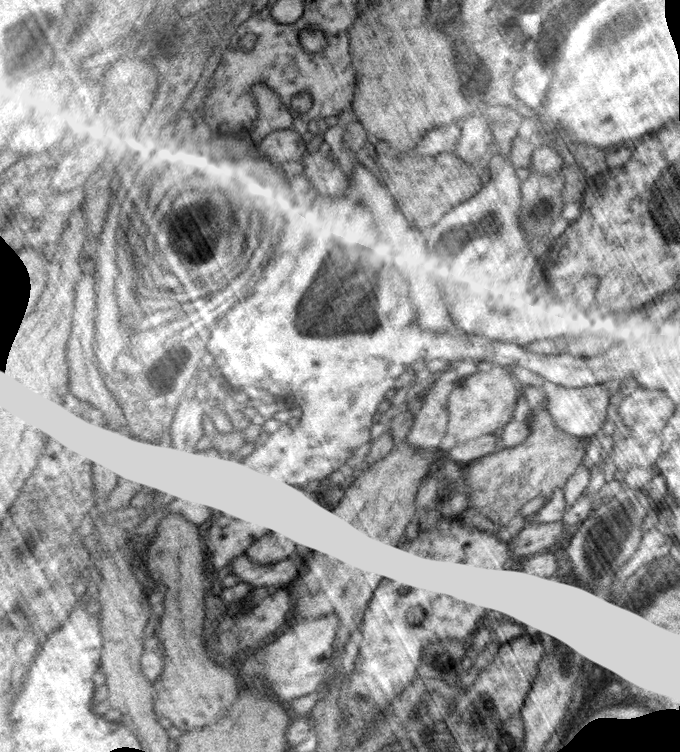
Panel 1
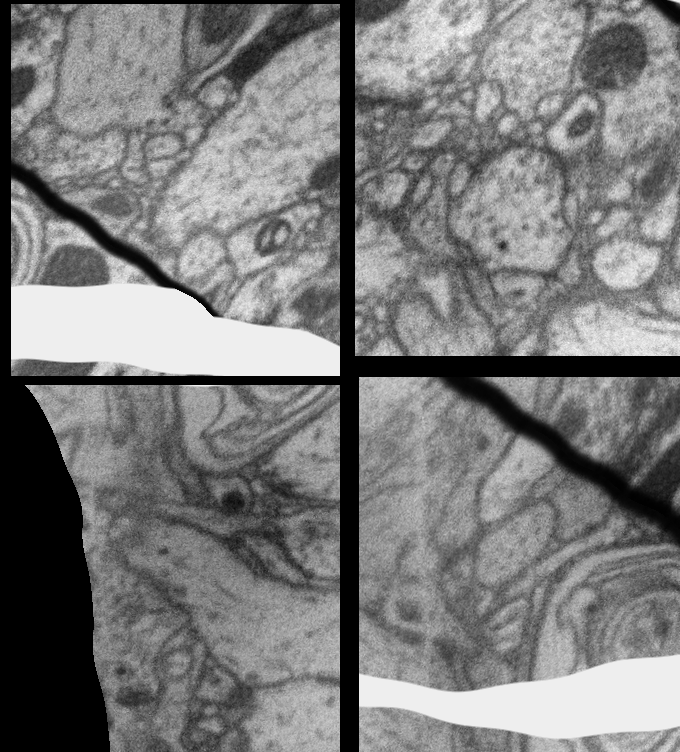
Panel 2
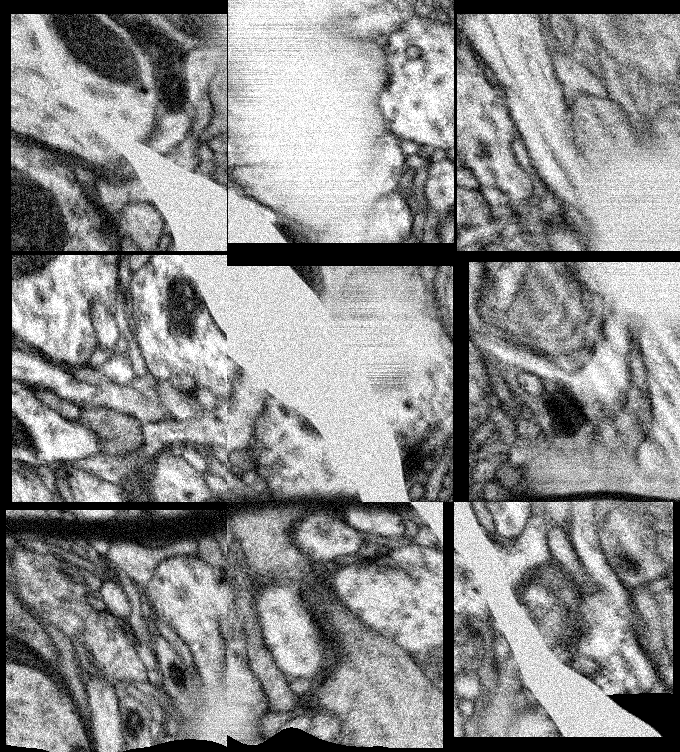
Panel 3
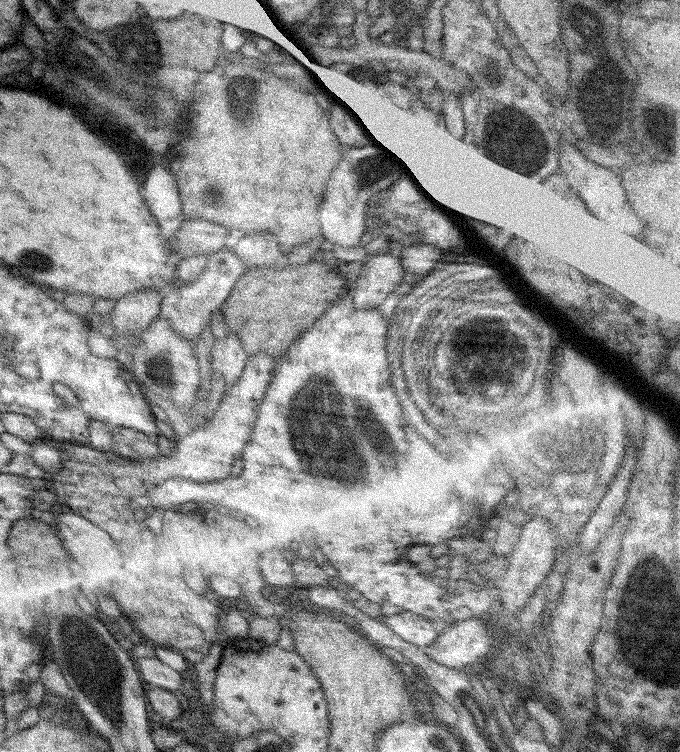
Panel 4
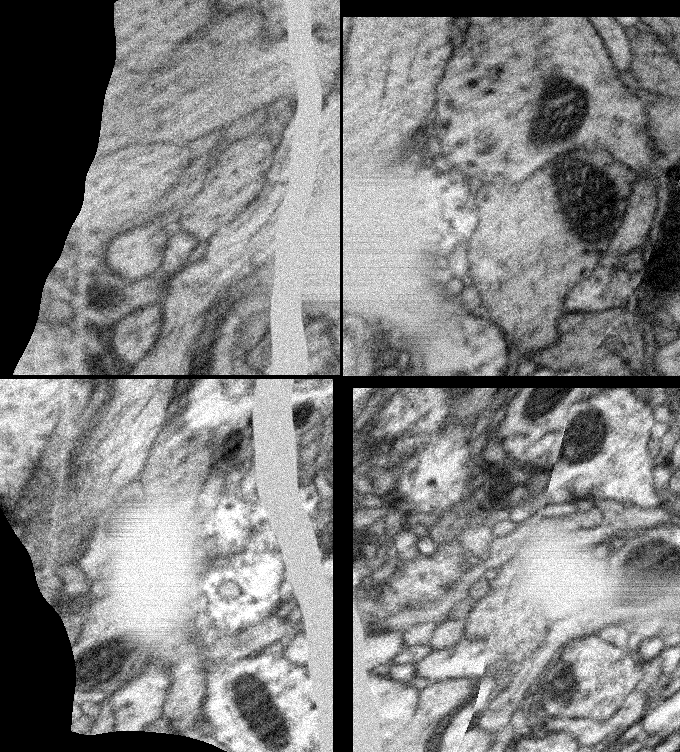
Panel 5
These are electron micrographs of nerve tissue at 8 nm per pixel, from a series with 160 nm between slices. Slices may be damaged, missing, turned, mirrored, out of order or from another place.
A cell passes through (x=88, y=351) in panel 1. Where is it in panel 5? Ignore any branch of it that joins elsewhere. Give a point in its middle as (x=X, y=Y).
(x=269, y=713)

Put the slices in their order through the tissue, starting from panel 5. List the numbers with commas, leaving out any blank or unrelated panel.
5, 3, 1, 4, 2

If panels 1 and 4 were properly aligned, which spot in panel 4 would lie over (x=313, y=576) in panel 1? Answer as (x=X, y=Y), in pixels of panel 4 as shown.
(x=376, y=665)

